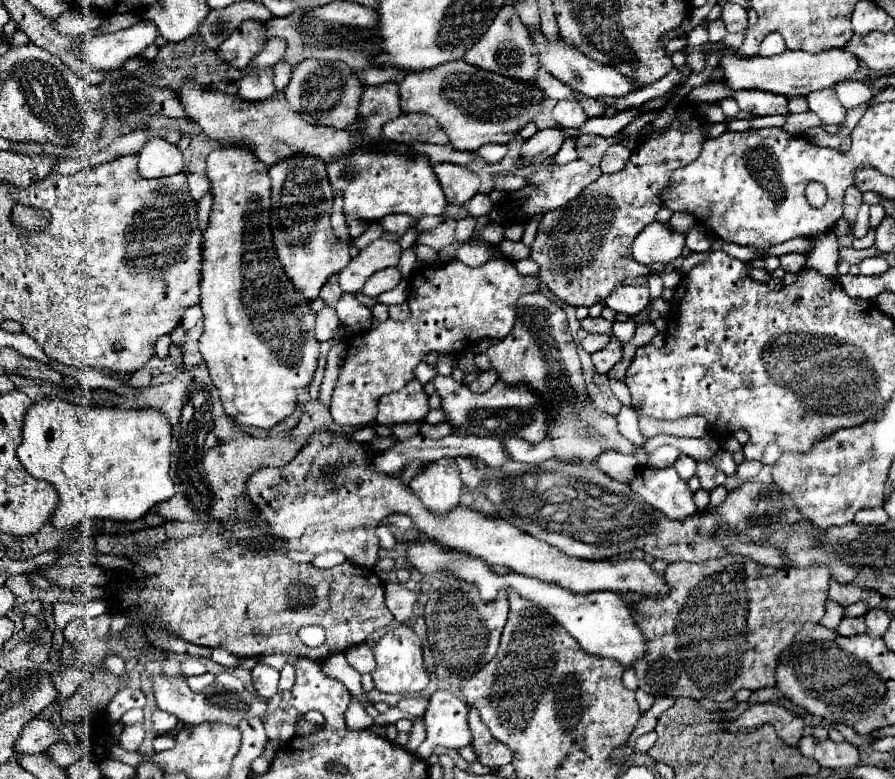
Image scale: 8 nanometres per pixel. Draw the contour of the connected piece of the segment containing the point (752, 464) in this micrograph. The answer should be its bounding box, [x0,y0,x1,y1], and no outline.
[738,461,762,481]

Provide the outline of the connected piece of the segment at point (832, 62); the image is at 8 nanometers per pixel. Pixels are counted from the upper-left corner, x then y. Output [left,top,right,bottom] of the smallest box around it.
[702,41,860,97]

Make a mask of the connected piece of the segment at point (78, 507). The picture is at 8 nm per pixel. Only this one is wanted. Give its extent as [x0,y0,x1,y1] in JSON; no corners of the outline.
[18,395,174,527]

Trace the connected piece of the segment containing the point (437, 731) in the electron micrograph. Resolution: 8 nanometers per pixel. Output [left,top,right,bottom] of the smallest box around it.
[416,691,472,759]

